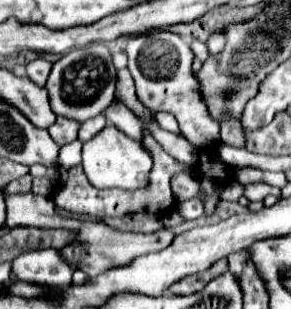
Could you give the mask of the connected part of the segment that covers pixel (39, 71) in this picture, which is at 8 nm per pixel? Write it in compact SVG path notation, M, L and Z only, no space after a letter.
M45 59L29 61L29 63L27 63L27 77L29 77L31 81L35 81L39 87L43 87L45 81L47 81L47 77L49 77L51 65L53 65L53 63L47 63Z

